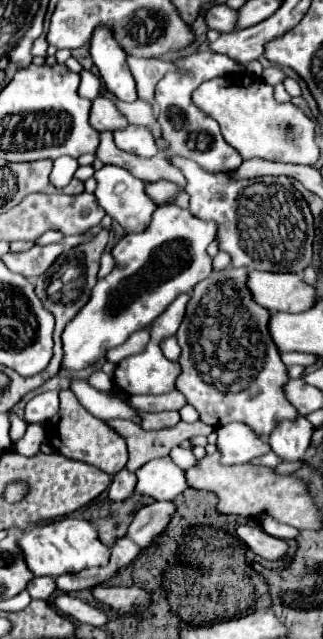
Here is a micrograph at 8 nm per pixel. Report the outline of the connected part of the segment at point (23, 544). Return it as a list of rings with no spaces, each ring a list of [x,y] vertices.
[[[73,515],[25,529],[17,545],[23,551],[25,563],[33,575],[59,577],[65,573],[77,573],[85,567],[105,565],[105,561],[109,561],[109,547],[99,541],[93,525],[89,525],[83,517],[79,519]]]

